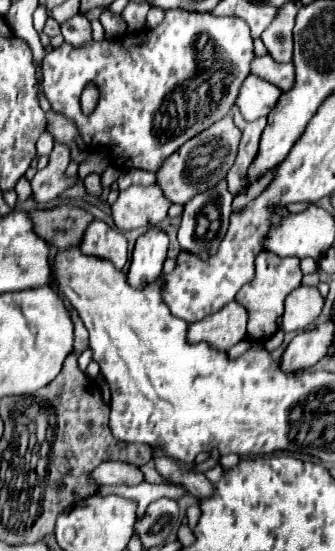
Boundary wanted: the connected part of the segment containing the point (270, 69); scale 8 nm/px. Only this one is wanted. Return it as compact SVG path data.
M260 56L252 62L252 74L266 78L268 82L276 84L278 88L282 88L284 92L292 88L294 84L294 64L280 64L276 60L272 60L272 56Z

